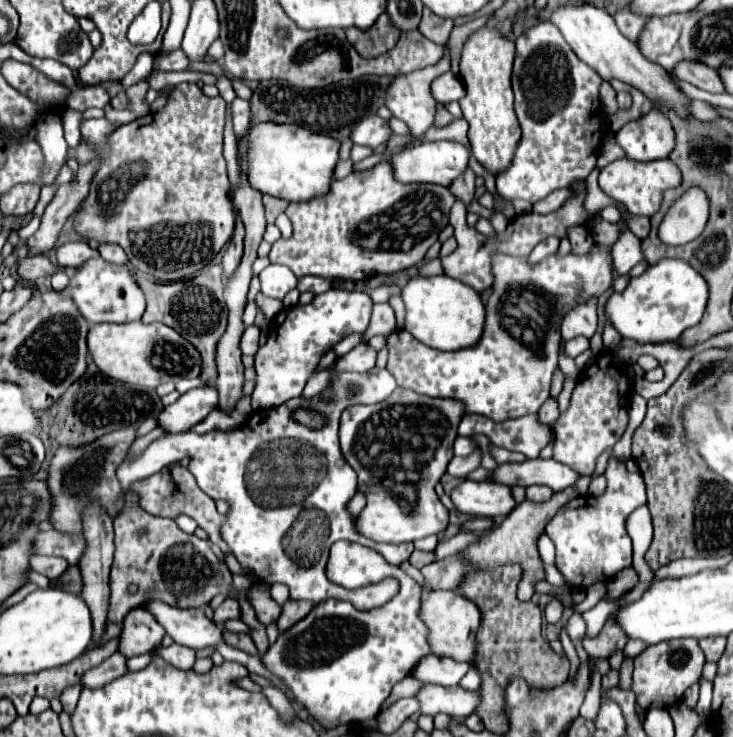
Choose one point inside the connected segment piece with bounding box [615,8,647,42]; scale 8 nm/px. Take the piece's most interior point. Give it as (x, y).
(629, 24)

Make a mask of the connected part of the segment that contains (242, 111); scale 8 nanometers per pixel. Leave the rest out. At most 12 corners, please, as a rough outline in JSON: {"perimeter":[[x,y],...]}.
{"perimeter":[[235,98],[233,126],[241,138],[251,126],[249,102]]}

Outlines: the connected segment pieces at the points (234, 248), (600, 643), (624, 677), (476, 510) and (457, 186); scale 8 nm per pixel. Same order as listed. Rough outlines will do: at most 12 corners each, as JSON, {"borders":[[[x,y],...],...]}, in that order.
{"borders":[[[235,210],[235,232],[223,254],[225,276],[243,256],[243,222]],[[617,612],[605,622],[595,640],[585,638],[583,648],[593,658],[609,658],[623,650],[627,634],[617,622]],[[625,658],[621,664],[621,682],[625,690],[631,686],[633,658]],[[465,480],[451,494],[469,516],[507,516],[509,486]],[[467,168],[449,190],[465,204],[473,202],[475,174]]]}

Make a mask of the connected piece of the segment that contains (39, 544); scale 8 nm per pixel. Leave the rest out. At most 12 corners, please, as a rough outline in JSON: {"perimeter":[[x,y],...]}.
{"perimeter":[[47,530],[35,538],[37,554],[77,564],[85,554],[83,534]]}

